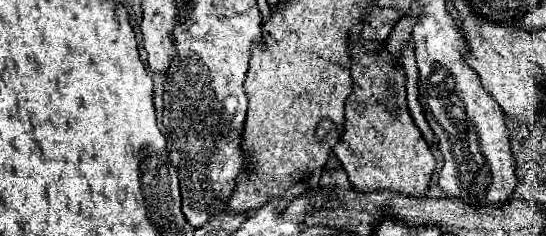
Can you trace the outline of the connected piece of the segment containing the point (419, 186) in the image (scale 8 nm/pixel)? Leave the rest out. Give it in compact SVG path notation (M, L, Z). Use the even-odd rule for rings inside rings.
M348 37L348 53L350 53L350 73L352 73L352 93L346 99L346 125L342 141L338 141L332 151L340 159L342 167L346 169L350 183L358 191L376 191L376 189L390 189L396 193L422 197L430 183L430 175L436 167L436 159L420 135L420 129L410 117L408 103L406 103L406 75L402 65L396 63L390 51L386 51L384 41L366 41L366 39L352 39Z

